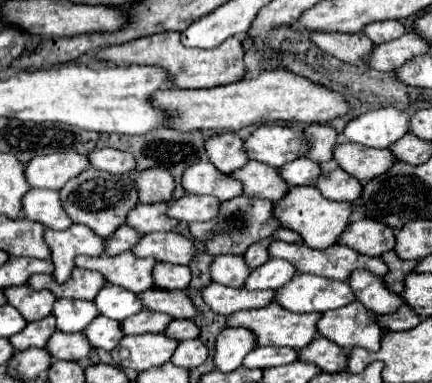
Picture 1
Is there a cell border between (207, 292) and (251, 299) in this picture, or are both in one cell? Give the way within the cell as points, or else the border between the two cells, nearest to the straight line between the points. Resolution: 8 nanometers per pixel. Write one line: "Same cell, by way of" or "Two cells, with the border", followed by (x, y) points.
Same cell, by way of (218, 303)

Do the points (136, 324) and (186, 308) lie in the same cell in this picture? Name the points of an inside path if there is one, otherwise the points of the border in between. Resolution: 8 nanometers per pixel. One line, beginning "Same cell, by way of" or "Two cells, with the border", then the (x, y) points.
Two cells, with the border (143, 308), (150, 311), (166, 314), (167, 316), (170, 316), (171, 319)

